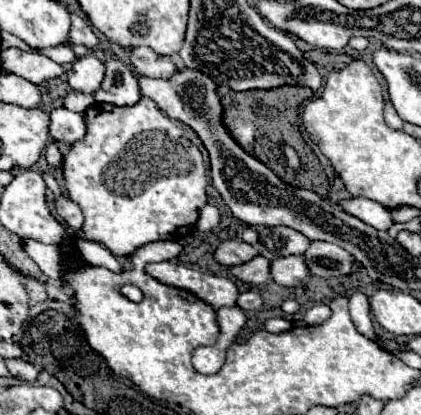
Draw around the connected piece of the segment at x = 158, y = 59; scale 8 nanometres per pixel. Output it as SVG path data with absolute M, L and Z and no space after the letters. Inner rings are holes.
M145 46L131 50L131 62L139 74L151 76L151 78L167 78L177 72L175 64L167 56L159 56Z

